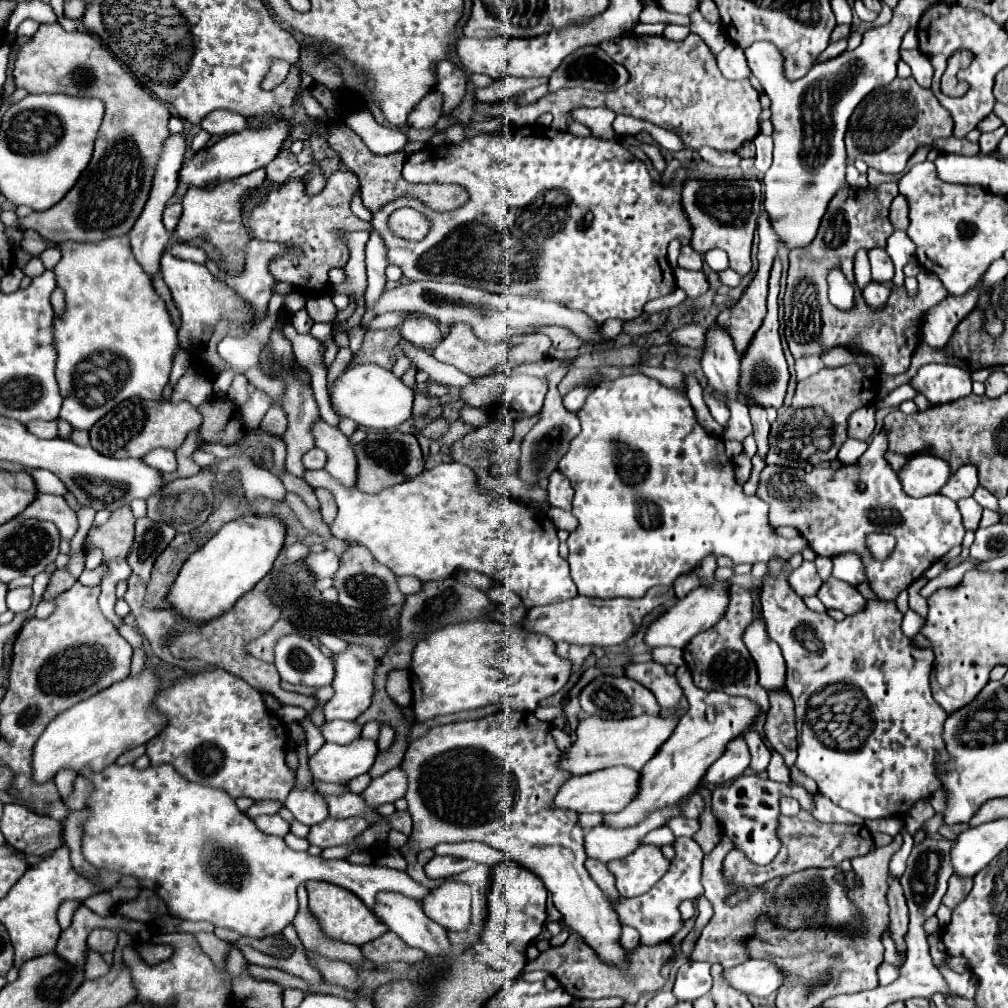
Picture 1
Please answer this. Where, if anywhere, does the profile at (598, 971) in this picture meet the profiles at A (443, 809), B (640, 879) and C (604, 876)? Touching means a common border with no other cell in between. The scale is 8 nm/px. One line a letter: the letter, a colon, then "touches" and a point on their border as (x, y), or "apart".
A: touches (598, 952)
B: apart
C: apart

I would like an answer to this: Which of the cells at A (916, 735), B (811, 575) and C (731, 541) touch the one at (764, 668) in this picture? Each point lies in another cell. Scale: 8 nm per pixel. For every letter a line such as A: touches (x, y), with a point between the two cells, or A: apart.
A: touches (778, 646)
B: apart
C: apart

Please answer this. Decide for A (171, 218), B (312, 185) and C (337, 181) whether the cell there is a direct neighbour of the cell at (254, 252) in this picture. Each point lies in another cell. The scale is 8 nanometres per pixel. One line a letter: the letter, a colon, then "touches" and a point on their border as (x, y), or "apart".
A: apart
B: apart
C: touches (276, 257)

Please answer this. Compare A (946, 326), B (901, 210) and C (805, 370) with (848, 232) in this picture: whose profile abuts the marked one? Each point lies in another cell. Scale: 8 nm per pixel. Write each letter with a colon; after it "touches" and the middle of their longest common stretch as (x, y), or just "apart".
A: touches (927, 314)
B: touches (888, 213)
C: touches (808, 356)

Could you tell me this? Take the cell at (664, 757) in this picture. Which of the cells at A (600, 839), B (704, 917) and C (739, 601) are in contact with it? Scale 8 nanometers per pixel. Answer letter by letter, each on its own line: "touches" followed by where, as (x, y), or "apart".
A: touches (640, 821)
B: apart
C: touches (720, 690)

